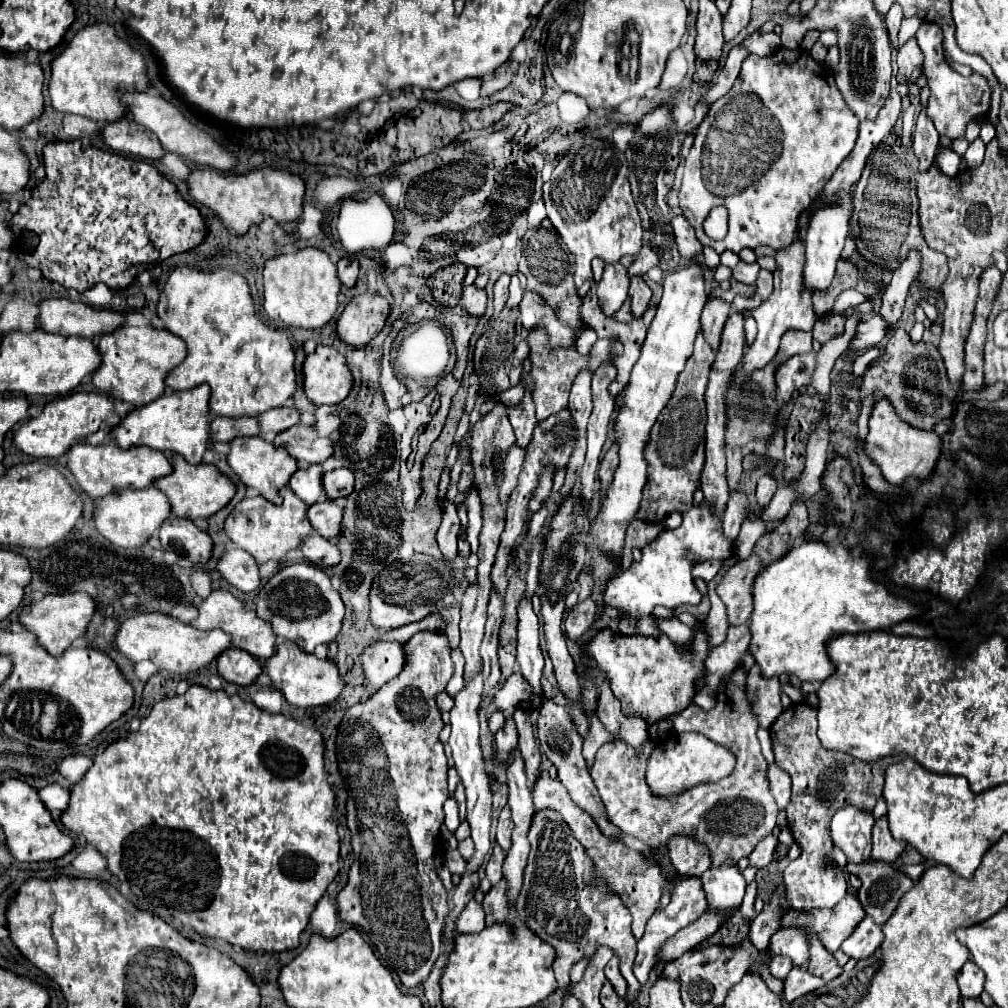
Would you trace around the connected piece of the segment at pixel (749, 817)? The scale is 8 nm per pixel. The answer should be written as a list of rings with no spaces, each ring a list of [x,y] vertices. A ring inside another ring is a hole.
[[[730,674],[724,680],[722,690],[718,692],[718,702],[710,712],[692,704],[681,714],[672,717],[672,719],[676,719],[673,720],[673,725],[678,733],[698,732],[698,734],[710,738],[712,742],[724,746],[726,750],[730,750],[736,756],[734,772],[720,782],[700,784],[700,786],[690,788],[690,790],[686,790],[678,796],[660,798],[660,796],[654,796],[650,792],[650,788],[646,786],[646,780],[644,780],[644,772],[646,772],[644,748],[642,748],[642,754],[636,756],[632,746],[628,746],[626,742],[616,742],[616,744],[604,744],[596,752],[596,762],[590,768],[590,776],[594,778],[594,782],[598,786],[598,792],[604,800],[606,810],[608,810],[610,822],[614,822],[622,832],[626,832],[634,838],[642,838],[650,848],[668,848],[668,842],[674,836],[694,838],[710,850],[712,866],[722,866],[726,860],[736,864],[740,858],[748,858],[748,854],[754,850],[754,846],[762,838],[766,838],[766,834],[772,834],[772,830],[776,826],[778,808],[776,808],[776,802],[774,802],[774,798],[768,790],[768,774],[766,774],[768,764],[766,764],[766,760],[760,752],[760,742],[758,742],[758,736],[756,736],[758,722],[756,722],[756,718],[754,718],[754,714],[748,706],[748,700],[744,696],[744,684],[746,684],[746,674]]]

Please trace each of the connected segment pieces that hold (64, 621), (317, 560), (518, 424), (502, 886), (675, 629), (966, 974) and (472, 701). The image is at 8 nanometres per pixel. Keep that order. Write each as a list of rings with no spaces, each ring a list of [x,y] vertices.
[[[84,592],[74,594],[48,594],[38,602],[30,602],[20,608],[20,624],[36,634],[38,644],[52,656],[62,656],[64,650],[80,636],[84,636],[86,626],[90,622],[90,616],[94,612],[94,600]]]
[[[312,534],[310,538],[306,538],[306,542],[302,542],[300,550],[302,550],[304,558],[318,568],[328,568],[328,566],[334,566],[340,562],[340,552],[338,552],[336,544],[322,538],[320,534]]]
[[[526,376],[526,396],[518,406],[508,406],[508,418],[514,426],[516,432],[516,442],[518,446],[528,446],[528,442],[532,440],[532,430],[536,426],[536,416],[534,416],[534,402],[530,398],[530,390],[532,390],[532,378]]]
[[[504,880],[484,896],[482,906],[486,912],[486,926],[506,922],[506,918],[510,916],[510,904],[506,900],[506,882]]]
[[[651,615],[651,617],[657,627],[670,636],[670,640],[672,640],[672,642],[676,642],[676,644],[684,646],[684,644],[688,644],[688,642],[692,640],[692,630],[690,630],[690,628],[686,628],[684,624],[680,624],[680,622],[669,624],[669,620],[667,619],[657,620],[653,615]]]
[[[968,960],[968,962],[960,968],[956,980],[958,980],[958,986],[960,986],[962,998],[978,998],[978,996],[982,994],[982,990],[984,990],[984,988],[982,988],[982,984],[984,984],[984,974],[982,974],[982,970],[980,970],[972,960]]]
[[[480,674],[470,682],[468,688],[460,690],[454,698],[456,706],[450,710],[450,724],[452,724],[452,734],[450,734],[450,748],[452,756],[456,762],[456,770],[460,780],[464,782],[466,788],[466,804],[468,804],[468,822],[472,828],[472,840],[476,844],[476,854],[472,860],[468,860],[466,870],[478,870],[484,856],[490,852],[492,842],[490,842],[490,826],[492,826],[492,790],[490,790],[490,776],[486,774],[486,760],[480,748],[480,722],[478,722],[478,704],[480,704],[480,694],[482,694],[482,678]]]

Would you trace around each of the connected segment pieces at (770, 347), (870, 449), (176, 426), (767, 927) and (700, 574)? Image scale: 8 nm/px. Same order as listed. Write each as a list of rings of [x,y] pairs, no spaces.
[[[798,230],[798,234],[794,236],[794,242],[776,252],[778,268],[774,270],[774,292],[760,308],[750,312],[758,322],[758,336],[756,336],[754,344],[748,348],[748,352],[744,354],[744,360],[742,360],[744,374],[750,374],[752,370],[766,366],[774,358],[774,354],[778,352],[778,346],[780,346],[780,336],[786,330],[794,328],[794,330],[808,332],[808,330],[812,330],[814,322],[818,320],[818,316],[814,314],[814,308],[812,308],[812,292],[802,290],[802,266],[804,266],[804,258],[806,258],[802,242],[804,242],[802,230]]]
[[[882,398],[874,404],[870,414],[868,436],[862,440],[862,452],[882,470],[890,484],[900,486],[906,478],[924,478],[932,472],[940,454],[940,438],[932,430],[918,430],[900,420],[892,402]]]
[[[202,384],[192,390],[176,390],[172,394],[162,394],[154,402],[128,412],[118,426],[112,428],[112,438],[118,446],[148,446],[160,452],[174,452],[186,458],[190,464],[200,464],[206,444],[208,444],[208,418],[214,416],[208,410],[210,386]]]
[[[778,888],[772,896],[772,900],[764,906],[764,910],[750,922],[750,944],[762,954],[768,948],[770,936],[778,930],[778,920],[782,916],[782,910],[788,906],[788,900],[784,896],[784,888]]]
[[[706,560],[706,562],[698,564],[694,568],[694,578],[702,578],[704,582],[710,582],[720,572],[722,564],[724,564],[724,560]]]

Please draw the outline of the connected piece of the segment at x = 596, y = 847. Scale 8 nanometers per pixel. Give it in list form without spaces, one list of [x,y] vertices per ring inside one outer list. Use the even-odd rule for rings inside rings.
[[[542,770],[532,786],[532,796],[534,796],[534,808],[540,810],[540,808],[552,808],[556,810],[564,822],[568,822],[568,826],[572,828],[574,832],[574,838],[578,838],[578,842],[582,842],[582,846],[586,848],[588,856],[592,858],[592,862],[596,864],[596,870],[606,876],[608,880],[608,886],[622,898],[622,902],[626,904],[626,908],[630,910],[634,922],[632,922],[632,932],[636,938],[642,938],[644,934],[644,926],[648,922],[648,918],[654,914],[654,910],[658,908],[658,902],[660,902],[660,896],[664,894],[664,888],[670,888],[674,890],[674,886],[680,882],[680,878],[686,878],[686,876],[662,876],[662,870],[660,866],[652,864],[648,858],[644,858],[642,852],[636,852],[636,850],[626,850],[626,846],[622,846],[622,842],[610,842],[608,838],[602,836],[602,832],[598,830],[596,822],[592,820],[590,814],[586,814],[572,798],[570,794],[566,794],[566,788],[552,780],[548,776],[546,770]]]

